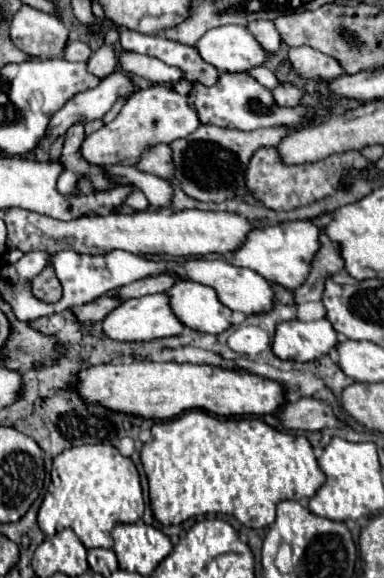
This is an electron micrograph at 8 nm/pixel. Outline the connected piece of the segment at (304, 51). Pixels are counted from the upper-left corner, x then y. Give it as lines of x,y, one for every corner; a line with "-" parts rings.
298,46
298,48
290,48
290,66
292,70
302,76
302,78
322,78
322,80
332,80
338,78
340,72
344,72
340,68
340,64
332,58
326,56
310,46

